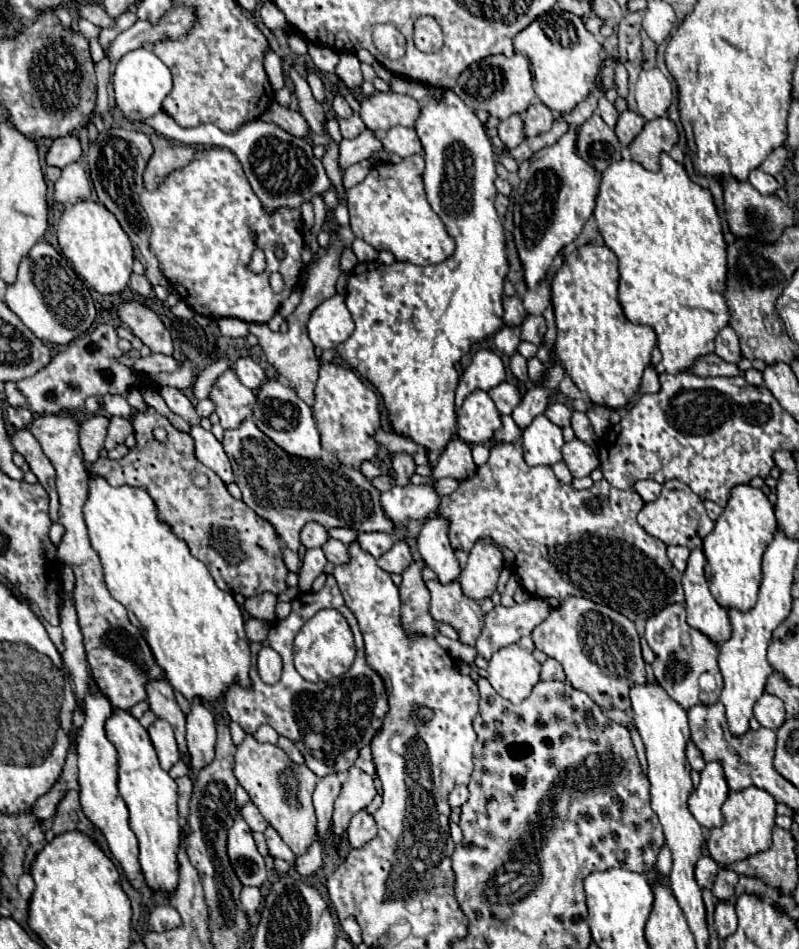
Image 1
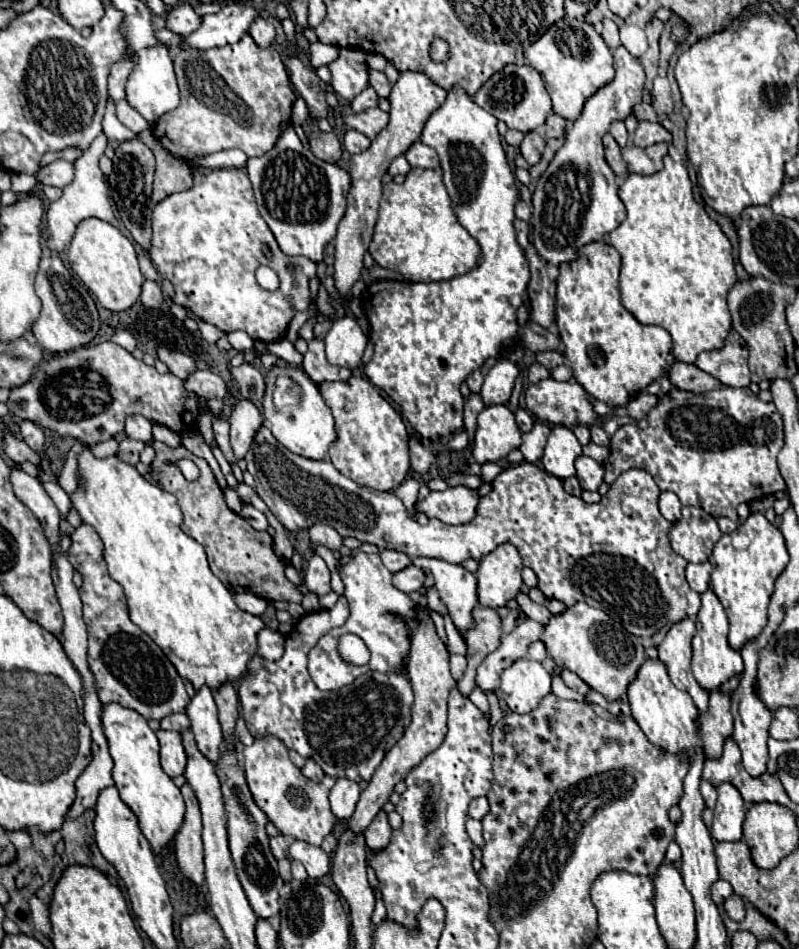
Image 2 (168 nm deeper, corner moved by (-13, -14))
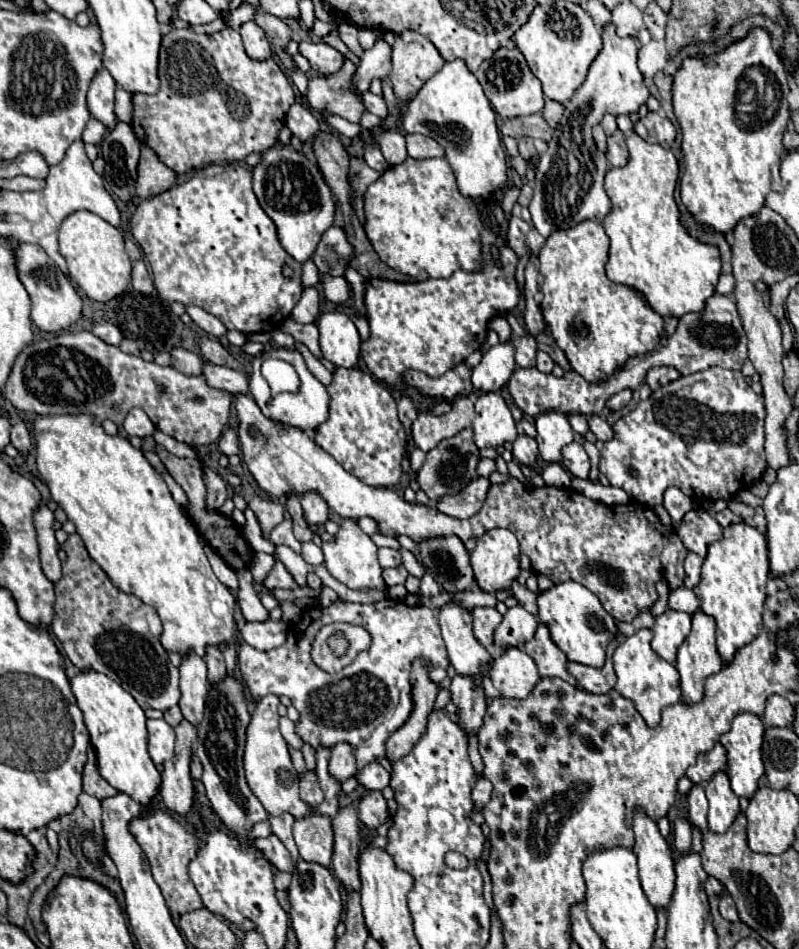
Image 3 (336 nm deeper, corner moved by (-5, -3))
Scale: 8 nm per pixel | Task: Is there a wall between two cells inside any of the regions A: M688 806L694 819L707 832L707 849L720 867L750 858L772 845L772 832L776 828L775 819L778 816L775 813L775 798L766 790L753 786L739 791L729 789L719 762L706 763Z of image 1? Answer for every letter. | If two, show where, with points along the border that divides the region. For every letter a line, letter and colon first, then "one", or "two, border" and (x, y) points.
A: two, border (730, 789), (721, 806), (722, 824), (719, 827), (713, 827), (707, 832)

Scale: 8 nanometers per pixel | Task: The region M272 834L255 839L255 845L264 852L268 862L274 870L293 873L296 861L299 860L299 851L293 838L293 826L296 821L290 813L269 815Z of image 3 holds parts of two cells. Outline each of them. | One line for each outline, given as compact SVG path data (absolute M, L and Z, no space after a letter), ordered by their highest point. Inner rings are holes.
M285 813L277 816L269 815L267 820L270 822L272 834L276 835L276 837L282 841L284 847L290 852L292 860L299 860L299 851L293 838L295 817L290 813Z
M274 834L254 840L255 845L264 852L268 862L272 864L274 870L293 873L296 861L292 860L290 852L284 847L282 841Z

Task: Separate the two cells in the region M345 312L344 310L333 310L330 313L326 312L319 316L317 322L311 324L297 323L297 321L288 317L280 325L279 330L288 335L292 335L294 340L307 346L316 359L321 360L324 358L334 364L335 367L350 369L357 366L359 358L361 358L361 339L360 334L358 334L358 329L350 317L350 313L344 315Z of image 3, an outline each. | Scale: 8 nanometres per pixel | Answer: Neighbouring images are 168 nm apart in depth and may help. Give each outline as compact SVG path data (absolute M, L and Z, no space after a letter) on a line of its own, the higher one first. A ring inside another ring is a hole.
M333 310L319 316L317 328L320 333L319 346L324 359L335 367L350 369L358 365L361 358L361 339L350 313Z
M288 317L280 325L279 330L288 335L292 335L294 340L307 346L316 359L321 360L323 358L322 350L319 346L320 333L315 323L301 324L291 319L291 317Z

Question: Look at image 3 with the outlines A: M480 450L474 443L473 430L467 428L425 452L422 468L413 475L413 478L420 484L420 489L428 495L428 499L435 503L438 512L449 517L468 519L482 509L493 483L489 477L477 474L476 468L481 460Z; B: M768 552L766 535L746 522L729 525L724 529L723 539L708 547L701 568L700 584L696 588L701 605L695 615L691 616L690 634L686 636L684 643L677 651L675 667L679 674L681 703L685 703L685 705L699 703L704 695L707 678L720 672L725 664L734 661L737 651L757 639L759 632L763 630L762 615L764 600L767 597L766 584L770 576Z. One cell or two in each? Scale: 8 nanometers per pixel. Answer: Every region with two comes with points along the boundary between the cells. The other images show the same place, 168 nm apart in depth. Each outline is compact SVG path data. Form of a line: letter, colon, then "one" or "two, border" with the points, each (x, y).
A: two, border (478, 475), (457, 494), (444, 496), (435, 504)
B: two, border (699, 610), (707, 614), (714, 621), (715, 647), (724, 664)

